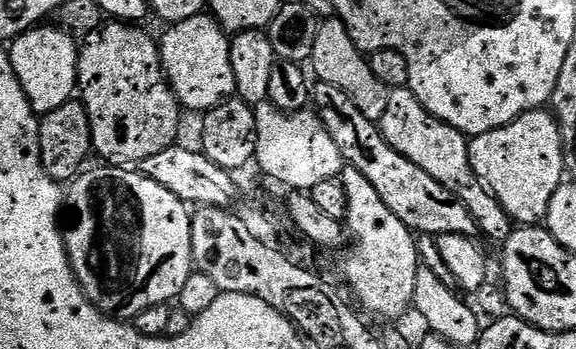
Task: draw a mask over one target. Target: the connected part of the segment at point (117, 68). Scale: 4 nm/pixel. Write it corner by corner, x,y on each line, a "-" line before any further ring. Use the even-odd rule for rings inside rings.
108,22
101,27
99,32
92,32
83,41
80,49
80,61
78,62
78,96
86,106
86,114
90,118
90,134
92,135
92,151
98,157
101,156
103,163
108,166
138,166
146,158
153,154
162,154
162,150
173,147
177,143
176,135
180,132
180,115
182,109
179,100
172,93
171,86
164,74
164,67
160,61
160,45
157,37
143,32
140,26
132,22

